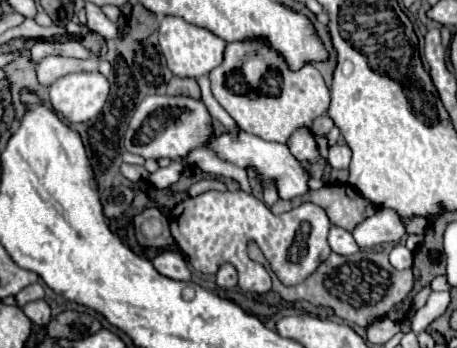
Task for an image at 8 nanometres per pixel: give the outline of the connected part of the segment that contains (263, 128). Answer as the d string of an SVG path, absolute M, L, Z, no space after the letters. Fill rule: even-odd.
M260 38L228 42L222 64L208 76L214 98L236 120L236 124L244 132L270 142L284 144L296 128L310 126L312 118L324 114L330 104L330 90L310 62L306 62L300 70L290 70L282 54ZM254 46L258 46L258 50L254 50ZM230 78L234 80L232 84L228 82Z

